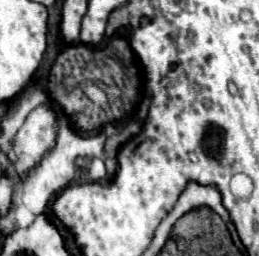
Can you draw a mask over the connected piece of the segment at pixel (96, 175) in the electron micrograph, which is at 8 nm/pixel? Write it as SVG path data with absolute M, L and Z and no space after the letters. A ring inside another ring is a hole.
M94 158L94 160L90 162L90 176L92 176L94 182L106 178L106 164L104 164L102 158Z

